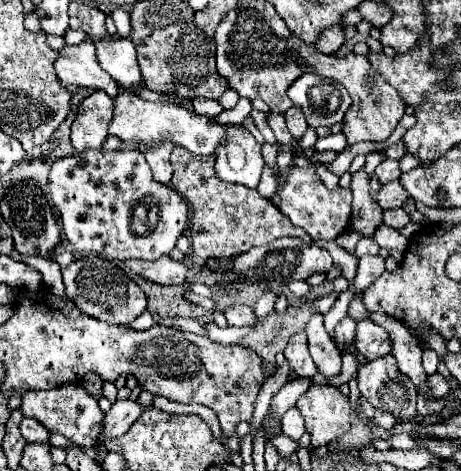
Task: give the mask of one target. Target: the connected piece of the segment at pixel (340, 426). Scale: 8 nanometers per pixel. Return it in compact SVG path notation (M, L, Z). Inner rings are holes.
M311 384L297 400L297 408L305 418L305 428L311 432L313 448L343 436L351 426L349 398L335 386Z

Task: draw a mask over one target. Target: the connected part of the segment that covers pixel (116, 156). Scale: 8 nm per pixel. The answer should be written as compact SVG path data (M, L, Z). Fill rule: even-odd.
M91 150L91 152L81 152L81 154L71 154L65 158L59 158L51 170L49 170L49 180L47 180L49 196L53 206L59 212L63 232L77 252L85 254L101 254L107 258L117 258L117 260L129 260L129 258L139 258L139 260L157 260L163 254L169 254L179 236L187 230L189 224L189 204L179 196L179 192L173 190L173 186L159 184L153 176L151 170L147 168L147 160L143 152L139 150ZM145 204L149 208L149 220L147 220L147 232L143 236L135 234L131 230L133 222L133 210L135 206Z

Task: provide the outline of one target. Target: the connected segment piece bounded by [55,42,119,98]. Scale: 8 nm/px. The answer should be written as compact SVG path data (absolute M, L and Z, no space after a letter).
M91 42L65 46L59 52L55 70L59 80L65 86L75 84L75 86L85 86L93 90L103 90L111 98L119 94L119 86L115 84L115 80L111 80L111 76L107 76L107 72L103 72L103 68L99 66L95 56L95 46Z

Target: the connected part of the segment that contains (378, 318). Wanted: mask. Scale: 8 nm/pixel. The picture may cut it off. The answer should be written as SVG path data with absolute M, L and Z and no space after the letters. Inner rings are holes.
M379 312L369 314L369 318L389 330L391 340L393 340L393 356L399 362L399 370L413 380L413 384L417 386L417 392L421 396L425 396L431 402L437 402L439 398L431 396L431 388L427 388L427 374L421 366L421 346L409 334L409 330L403 324L399 324L399 320L383 316Z

